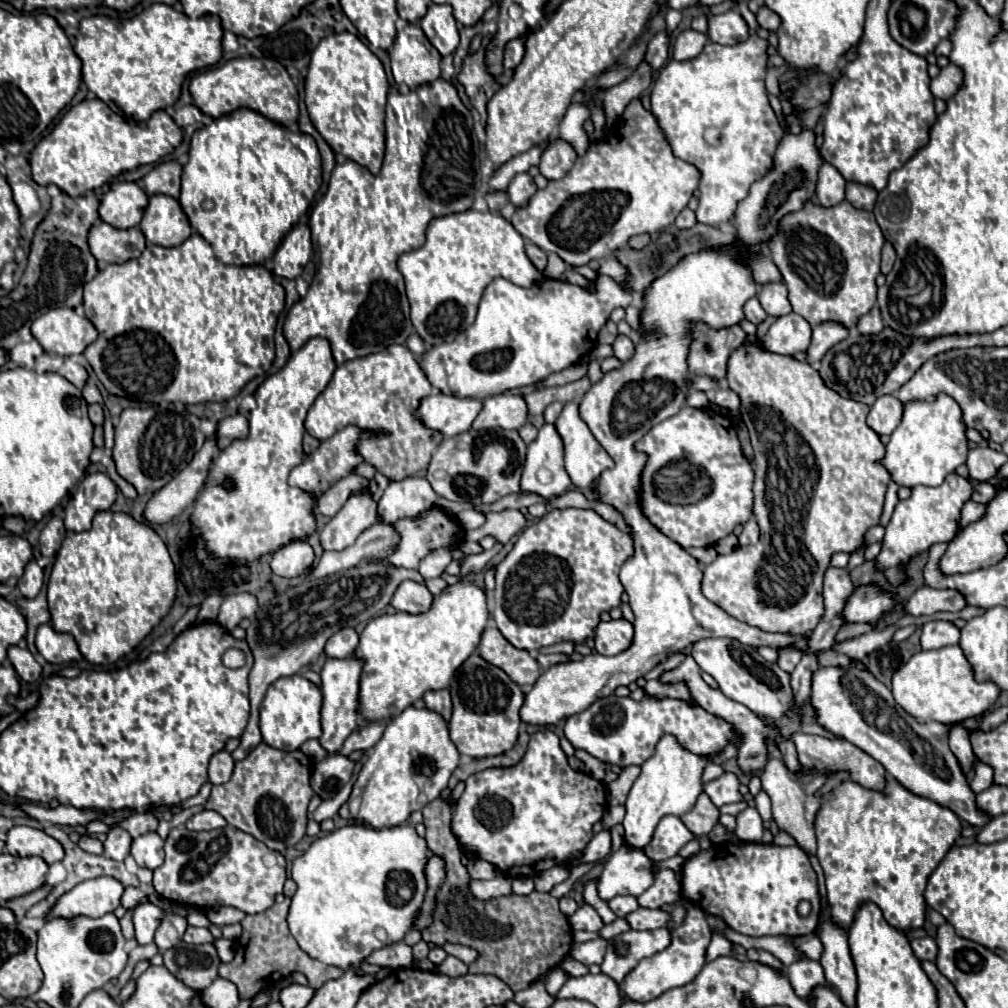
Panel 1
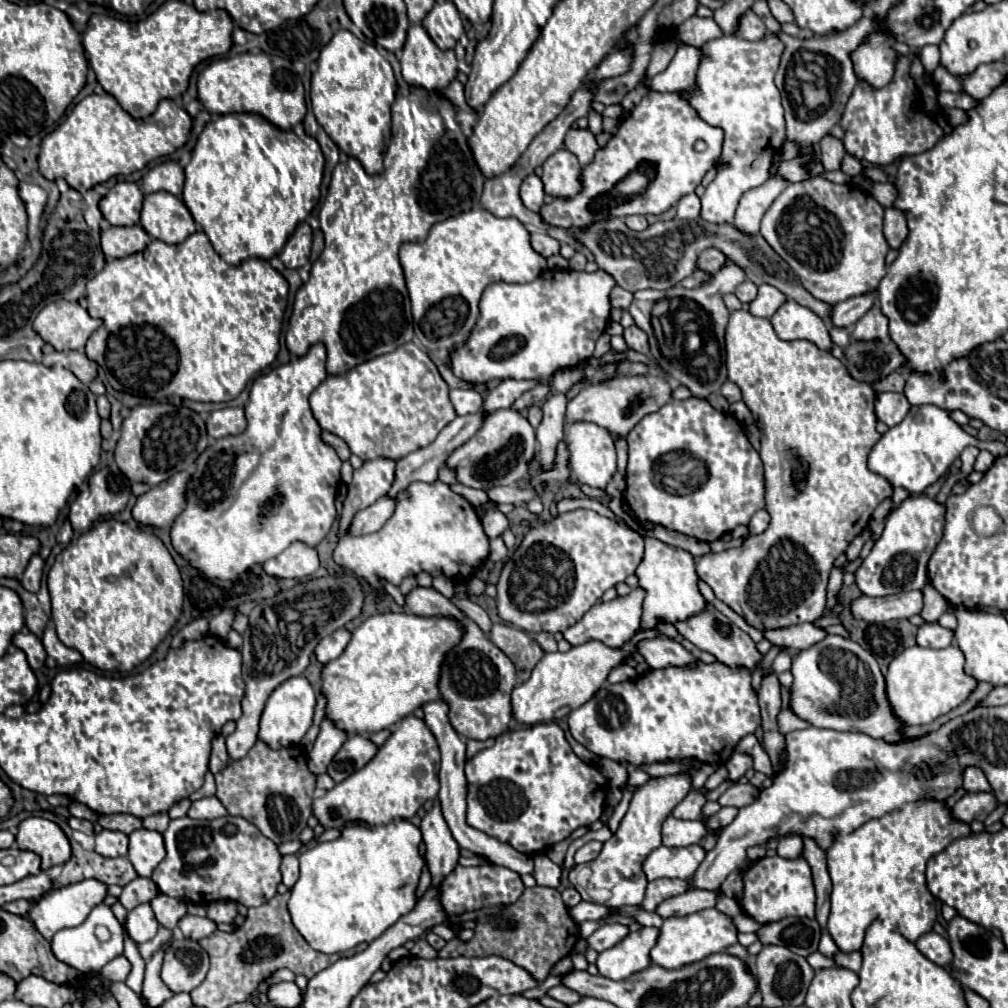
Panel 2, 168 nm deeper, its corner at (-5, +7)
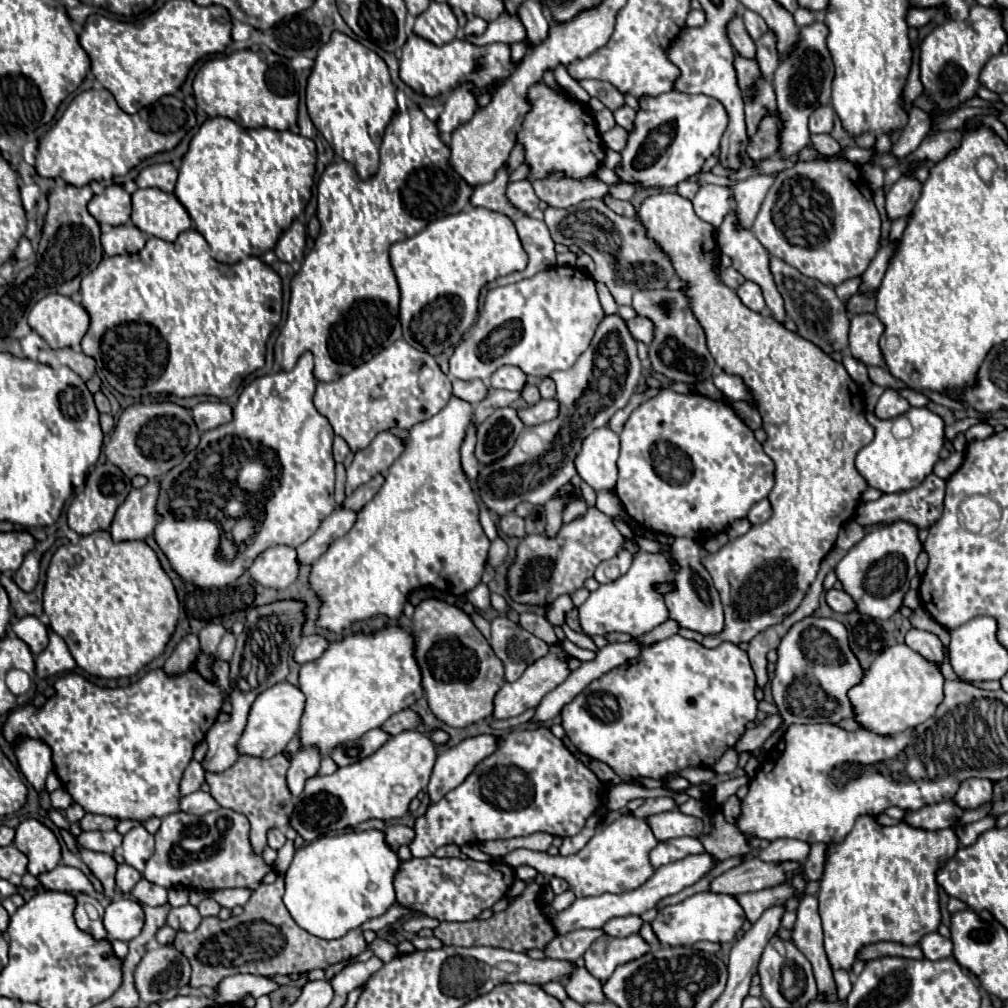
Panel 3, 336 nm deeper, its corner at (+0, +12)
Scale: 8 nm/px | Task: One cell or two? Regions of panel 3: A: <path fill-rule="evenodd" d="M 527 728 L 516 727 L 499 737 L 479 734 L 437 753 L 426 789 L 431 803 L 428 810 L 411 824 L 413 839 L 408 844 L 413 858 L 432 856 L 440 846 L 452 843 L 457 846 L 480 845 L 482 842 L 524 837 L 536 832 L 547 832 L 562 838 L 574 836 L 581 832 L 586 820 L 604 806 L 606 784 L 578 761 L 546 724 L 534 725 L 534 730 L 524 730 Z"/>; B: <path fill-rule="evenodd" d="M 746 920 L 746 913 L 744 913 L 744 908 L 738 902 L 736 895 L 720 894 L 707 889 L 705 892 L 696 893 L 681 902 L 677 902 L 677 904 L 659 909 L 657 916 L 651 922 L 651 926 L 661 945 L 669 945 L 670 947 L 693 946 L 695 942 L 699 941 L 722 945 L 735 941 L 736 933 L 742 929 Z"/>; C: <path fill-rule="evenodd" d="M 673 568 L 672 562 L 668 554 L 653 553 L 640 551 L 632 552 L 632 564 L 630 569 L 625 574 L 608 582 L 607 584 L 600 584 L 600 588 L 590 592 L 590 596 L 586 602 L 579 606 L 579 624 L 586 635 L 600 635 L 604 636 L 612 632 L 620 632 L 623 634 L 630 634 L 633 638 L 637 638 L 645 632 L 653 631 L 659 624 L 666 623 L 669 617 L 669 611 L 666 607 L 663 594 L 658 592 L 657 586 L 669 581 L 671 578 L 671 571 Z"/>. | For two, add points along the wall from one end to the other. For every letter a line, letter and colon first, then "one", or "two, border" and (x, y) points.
A: two, border (499, 737), (497, 748), (491, 754), (459, 784), (431, 803)
B: one
C: one

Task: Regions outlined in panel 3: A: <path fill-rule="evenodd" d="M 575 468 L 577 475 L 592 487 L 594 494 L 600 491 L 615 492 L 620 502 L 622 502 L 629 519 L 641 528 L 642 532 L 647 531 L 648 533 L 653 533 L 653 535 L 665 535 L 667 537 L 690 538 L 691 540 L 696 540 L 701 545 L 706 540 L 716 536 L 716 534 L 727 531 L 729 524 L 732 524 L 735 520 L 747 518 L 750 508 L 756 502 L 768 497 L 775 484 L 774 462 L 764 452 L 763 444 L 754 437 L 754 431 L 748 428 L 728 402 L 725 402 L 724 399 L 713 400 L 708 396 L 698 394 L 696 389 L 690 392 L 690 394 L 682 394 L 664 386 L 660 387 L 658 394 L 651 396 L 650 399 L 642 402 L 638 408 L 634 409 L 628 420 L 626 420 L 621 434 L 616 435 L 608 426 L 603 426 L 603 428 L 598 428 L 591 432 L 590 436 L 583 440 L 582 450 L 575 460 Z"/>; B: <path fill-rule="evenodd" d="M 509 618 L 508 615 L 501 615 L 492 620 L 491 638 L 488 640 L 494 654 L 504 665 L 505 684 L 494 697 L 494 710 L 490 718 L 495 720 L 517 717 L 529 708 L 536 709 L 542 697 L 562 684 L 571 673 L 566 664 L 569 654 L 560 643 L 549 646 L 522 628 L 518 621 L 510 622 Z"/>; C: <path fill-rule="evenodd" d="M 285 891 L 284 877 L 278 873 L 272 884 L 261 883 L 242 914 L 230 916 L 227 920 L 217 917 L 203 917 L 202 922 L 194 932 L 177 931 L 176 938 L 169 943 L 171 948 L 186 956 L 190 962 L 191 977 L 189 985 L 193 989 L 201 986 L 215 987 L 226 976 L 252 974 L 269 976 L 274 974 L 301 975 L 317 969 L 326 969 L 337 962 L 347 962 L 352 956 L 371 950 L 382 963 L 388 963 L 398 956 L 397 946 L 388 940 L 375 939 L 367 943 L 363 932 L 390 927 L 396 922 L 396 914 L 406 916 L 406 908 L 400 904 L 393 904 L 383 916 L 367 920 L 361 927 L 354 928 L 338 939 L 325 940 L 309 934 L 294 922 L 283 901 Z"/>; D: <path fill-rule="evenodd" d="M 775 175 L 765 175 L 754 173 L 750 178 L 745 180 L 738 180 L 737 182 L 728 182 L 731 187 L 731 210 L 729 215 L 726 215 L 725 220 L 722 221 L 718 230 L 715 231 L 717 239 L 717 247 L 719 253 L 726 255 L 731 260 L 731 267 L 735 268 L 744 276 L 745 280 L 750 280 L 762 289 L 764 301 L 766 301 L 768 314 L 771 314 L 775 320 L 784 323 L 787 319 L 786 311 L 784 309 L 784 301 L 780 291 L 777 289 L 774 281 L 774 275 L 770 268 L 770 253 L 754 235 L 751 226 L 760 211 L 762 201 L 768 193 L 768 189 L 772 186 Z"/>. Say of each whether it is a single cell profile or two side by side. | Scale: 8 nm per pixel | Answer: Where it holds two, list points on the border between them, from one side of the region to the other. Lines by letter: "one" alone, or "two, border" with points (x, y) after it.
A: two, border (619, 435), (619, 450), (615, 461), (617, 473), (614, 491)
B: two, border (549, 646), (547, 652), (542, 657), (536, 659), (516, 679), (511, 682), (505, 681)
C: one
D: two, border (732, 200), (734, 201), (734, 210), (738, 221), (744, 227), (750, 229)

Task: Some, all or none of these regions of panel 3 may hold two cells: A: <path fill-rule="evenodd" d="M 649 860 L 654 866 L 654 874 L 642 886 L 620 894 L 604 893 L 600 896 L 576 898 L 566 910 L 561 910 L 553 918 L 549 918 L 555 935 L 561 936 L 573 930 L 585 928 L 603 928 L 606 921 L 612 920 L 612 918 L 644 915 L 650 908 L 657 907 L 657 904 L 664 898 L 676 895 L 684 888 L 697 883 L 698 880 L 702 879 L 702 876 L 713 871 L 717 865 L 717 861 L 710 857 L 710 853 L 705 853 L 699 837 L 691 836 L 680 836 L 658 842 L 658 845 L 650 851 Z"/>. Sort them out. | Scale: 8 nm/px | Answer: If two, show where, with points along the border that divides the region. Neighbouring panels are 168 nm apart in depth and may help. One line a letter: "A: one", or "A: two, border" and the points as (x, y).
A: two, border (704, 853), (686, 855), (682, 859), (655, 869)

